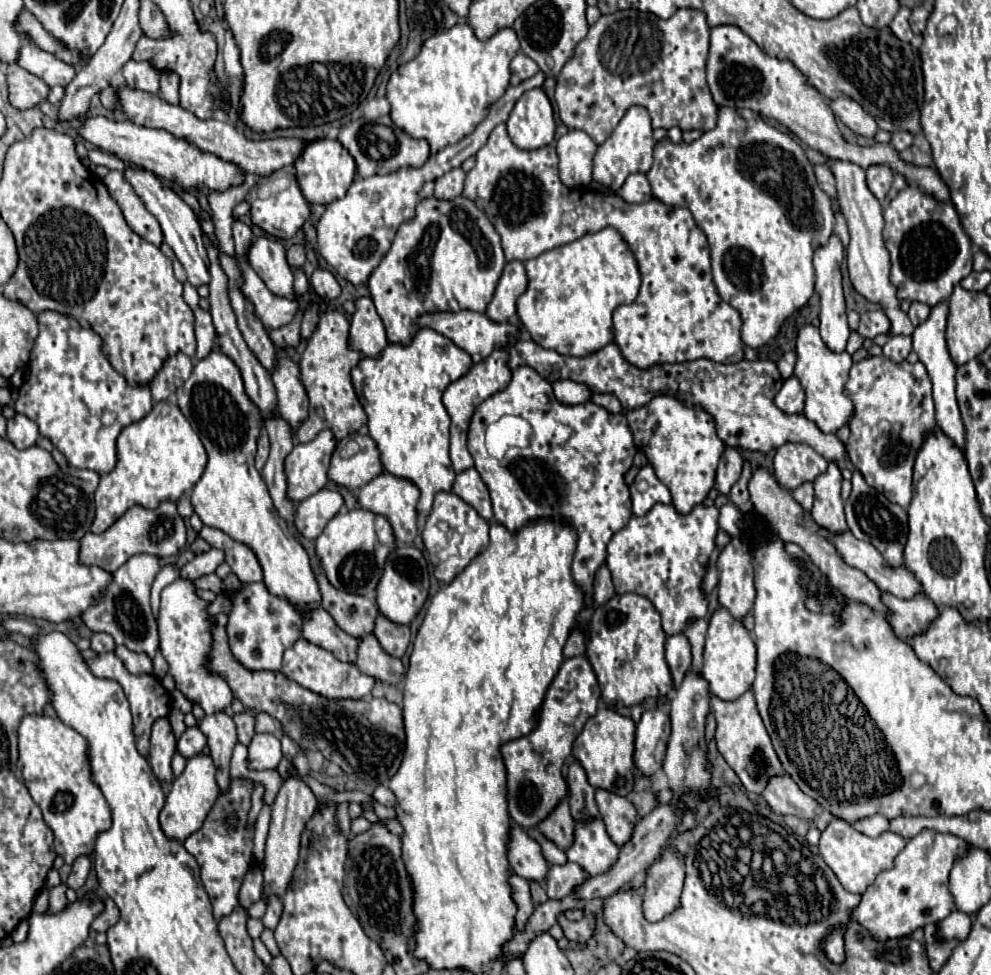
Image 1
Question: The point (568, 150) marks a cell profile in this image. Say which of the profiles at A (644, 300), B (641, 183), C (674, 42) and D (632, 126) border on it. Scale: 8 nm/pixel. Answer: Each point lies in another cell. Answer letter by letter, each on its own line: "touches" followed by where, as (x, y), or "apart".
A: touches (559, 174)
B: apart
C: touches (586, 134)
D: touches (592, 164)

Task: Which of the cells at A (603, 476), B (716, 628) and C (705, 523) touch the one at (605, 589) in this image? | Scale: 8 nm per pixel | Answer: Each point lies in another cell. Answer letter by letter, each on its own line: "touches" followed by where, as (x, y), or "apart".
A: touches (593, 580)
B: apart
C: touches (611, 577)

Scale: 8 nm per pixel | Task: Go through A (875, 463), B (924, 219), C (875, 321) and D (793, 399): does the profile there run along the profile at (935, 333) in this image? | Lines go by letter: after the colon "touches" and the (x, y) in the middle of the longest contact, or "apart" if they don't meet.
A: touches (931, 390)
B: touches (938, 301)
C: apart
D: apart

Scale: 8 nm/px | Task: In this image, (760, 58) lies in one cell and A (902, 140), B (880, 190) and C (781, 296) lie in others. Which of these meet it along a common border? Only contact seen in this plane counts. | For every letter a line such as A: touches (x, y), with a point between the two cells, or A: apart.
A: touches (893, 147)
B: touches (884, 164)
C: touches (743, 108)

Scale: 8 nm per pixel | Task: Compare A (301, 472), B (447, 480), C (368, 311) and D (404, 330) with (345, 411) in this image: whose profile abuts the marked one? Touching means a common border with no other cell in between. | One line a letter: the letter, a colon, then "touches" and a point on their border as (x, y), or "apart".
A: touches (317, 434)
B: touches (356, 392)
C: touches (349, 339)
D: apart

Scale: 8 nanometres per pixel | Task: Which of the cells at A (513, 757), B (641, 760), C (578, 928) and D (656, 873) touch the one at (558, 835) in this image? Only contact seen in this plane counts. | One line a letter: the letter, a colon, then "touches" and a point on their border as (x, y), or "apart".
A: touches (551, 810)
B: apart
C: apart
D: apart

